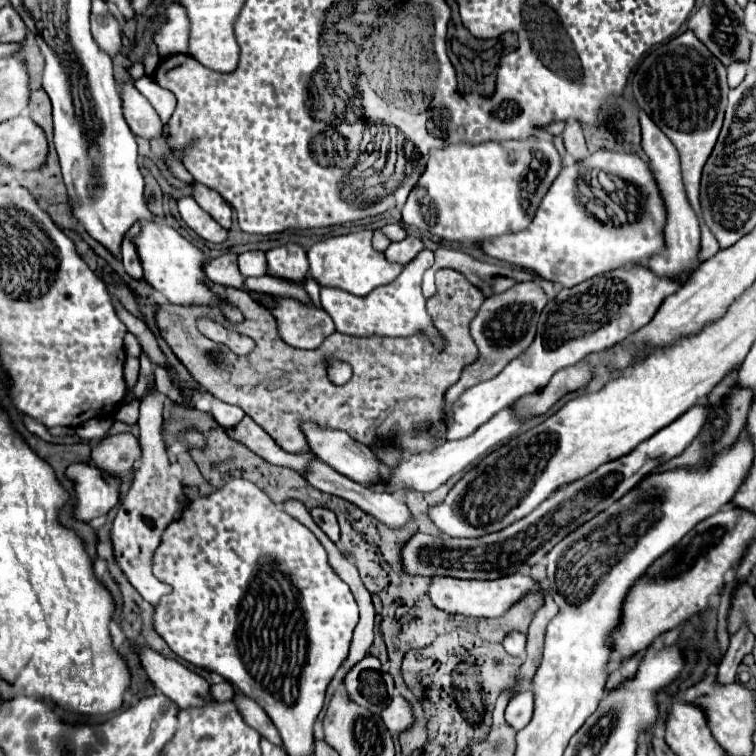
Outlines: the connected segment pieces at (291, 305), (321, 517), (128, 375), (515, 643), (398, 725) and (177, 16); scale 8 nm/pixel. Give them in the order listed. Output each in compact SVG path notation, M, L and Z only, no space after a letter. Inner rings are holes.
M269 295L271 299L269 311L277 321L279 337L293 347L299 349L315 349L319 347L327 335L335 333L335 325L331 317L313 305L305 305L295 297L279 297Z
M315 507L315 509L311 509L311 517L313 517L313 521L327 533L327 537L329 537L333 543L339 541L339 523L337 523L335 513L331 513L331 511L325 509L325 507Z
M127 357L127 361L125 361L125 381L127 381L127 391L122 404L128 403L128 401L132 399L133 395L131 395L131 391L136 385L139 370L139 359L137 359L137 357Z
M513 631L513 633L509 633L509 635L503 639L503 647L507 649L507 653L519 657L519 655L523 655L523 651L525 651L525 641L527 641L527 639L525 639L523 633Z
M395 695L391 699L391 703L385 709L381 709L379 715L381 715L383 723L387 725L387 729L393 733L401 733L413 725L411 705L401 695Z
M171 3L165 9L167 23L161 23L155 33L153 41L159 49L161 57L187 53L187 15L179 3Z

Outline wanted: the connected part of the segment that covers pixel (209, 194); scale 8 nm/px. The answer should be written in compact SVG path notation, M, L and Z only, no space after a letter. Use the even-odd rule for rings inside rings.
M193 185L193 199L201 205L201 209L205 209L223 229L231 229L232 226L232 210L228 203L221 199L221 195L217 191L211 191L209 187L201 187L201 185Z

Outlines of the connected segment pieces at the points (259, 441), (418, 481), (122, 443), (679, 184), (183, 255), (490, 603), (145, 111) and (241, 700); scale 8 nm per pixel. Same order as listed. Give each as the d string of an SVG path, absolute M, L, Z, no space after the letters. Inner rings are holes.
M243 417L237 425L227 427L225 429L227 435L239 443L243 443L247 449L251 449L253 453L257 453L259 457L263 457L265 461L273 463L273 465L283 465L283 467L291 467L291 469L299 469L299 465L303 465L303 461L307 461L307 457L315 457L313 453L303 453L303 455L291 455L285 453L283 449L279 449L279 445L275 445L275 441L271 441L271 437L251 419L251 417Z
M507 407L503 411L499 411L495 417L491 417L485 425L481 425L475 433L471 433L469 437L457 439L457 441L445 441L443 445L427 451L427 453L409 453L403 455L403 459L399 463L395 463L393 467L385 467L381 473L381 491L385 493L405 493L405 491L435 491L439 485L443 485L449 477L453 477L455 473L463 473L469 467L473 467L475 463L479 463L485 453L491 453L499 447L501 441L517 435L521 429L521 423L515 419L513 409Z
M121 433L97 443L91 449L91 463L111 477L121 477L135 465L139 453L139 441L129 433Z
M639 113L639 123L641 123L641 147L645 155L649 157L647 165L653 173L653 179L659 187L661 199L665 203L667 219L663 227L663 239L665 239L665 251L649 257L647 265L657 273L665 277L677 277L687 271L687 267L697 267L697 253L699 253L699 221L695 217L695 211L691 209L683 181L681 181L681 167L679 167L679 153L675 145L657 129L657 125L647 117L647 113Z
M143 221L141 231L133 237L133 245L137 249L141 267L143 267L143 279L159 291L167 301L177 303L177 305L219 305L223 309L225 317L229 321L243 321L243 315L239 309L219 301L211 289L203 283L203 263L207 255L193 247L185 237L181 237L173 227L169 227L165 221Z
M513 573L507 577L499 577L495 581L455 581L453 577L435 577L429 587L429 599L433 607L449 613L449 615L463 615L463 617L499 617L503 615L523 593L535 589L537 583L531 577L521 573Z
M133 83L119 85L121 101L123 101L123 117L129 129L145 139L163 137L163 125L159 125L159 115L151 107L151 103L135 89Z
M241 693L235 695L233 701L239 705L239 711L243 713L243 719L245 719L261 737L265 737L265 739L271 741L273 745L283 747L283 741L281 741L279 731L275 729L273 721L267 717L267 713L265 713L255 701L251 701L249 697L245 697L245 695L241 695Z

